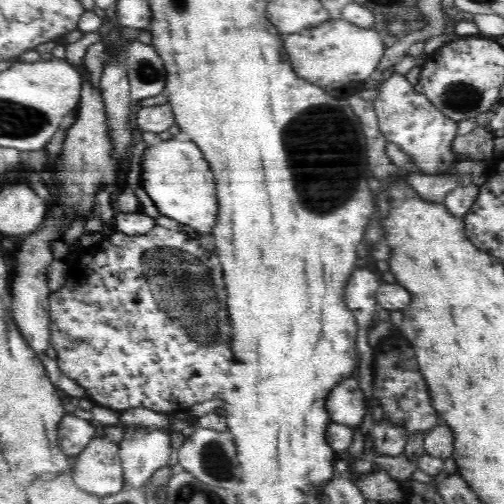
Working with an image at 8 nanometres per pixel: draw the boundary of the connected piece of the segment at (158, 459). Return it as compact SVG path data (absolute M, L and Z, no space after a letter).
M94 404L91 409L92 416L99 424L115 426L122 431L122 438L118 441L119 455L122 461L125 482L130 485L142 484L159 468L166 467L172 453L172 431L166 427L146 426L126 423L120 411L110 407Z

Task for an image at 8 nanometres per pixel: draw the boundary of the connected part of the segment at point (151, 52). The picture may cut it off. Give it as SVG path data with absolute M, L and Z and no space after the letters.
M134 42L128 48L129 96L139 102L144 98L162 94L165 90L165 68L152 45Z

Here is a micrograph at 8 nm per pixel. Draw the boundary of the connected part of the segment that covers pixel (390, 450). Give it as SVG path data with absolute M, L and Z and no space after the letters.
M382 420L373 426L371 434L373 454L388 458L403 456L408 438L399 428L392 428L386 420Z

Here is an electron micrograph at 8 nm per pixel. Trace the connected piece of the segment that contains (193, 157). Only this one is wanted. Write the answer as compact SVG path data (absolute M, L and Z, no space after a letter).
M178 137L146 148L143 155L142 179L144 189L156 202L156 208L174 218L177 222L186 222L203 235L213 231L218 216L218 202L215 174L203 151L187 137Z

